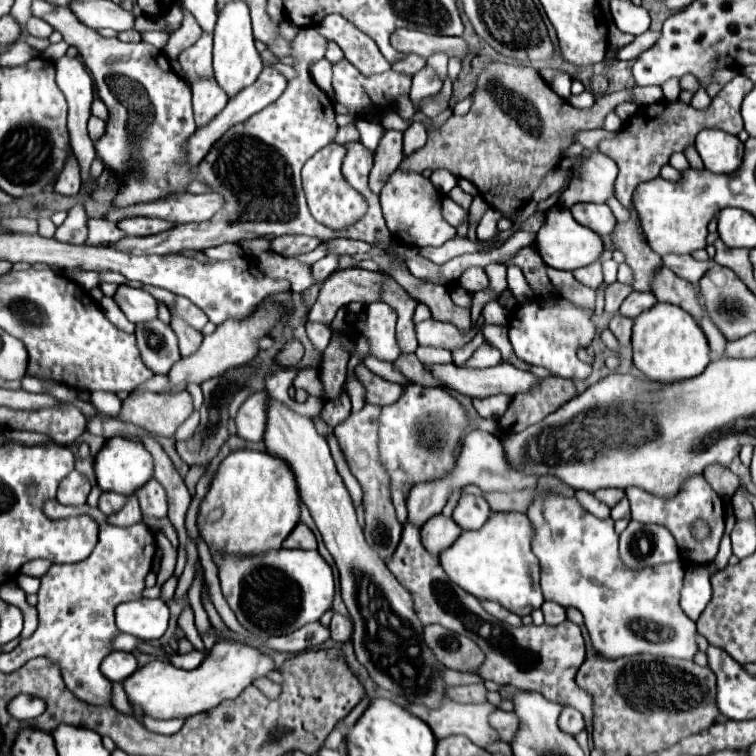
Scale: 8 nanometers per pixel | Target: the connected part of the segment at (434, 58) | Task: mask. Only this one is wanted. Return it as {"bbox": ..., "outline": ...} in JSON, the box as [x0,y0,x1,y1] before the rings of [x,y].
{"bbox":[426,52,448,82],"outline":[[[440,52],[432,54],[432,56],[428,58],[426,66],[430,66],[430,68],[438,74],[438,78],[440,78],[442,82],[446,80],[446,66],[448,66],[448,58],[446,58],[446,54],[440,54]]]}

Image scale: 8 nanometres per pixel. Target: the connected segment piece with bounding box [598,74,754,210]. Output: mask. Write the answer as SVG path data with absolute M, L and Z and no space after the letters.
M738 74L732 82L728 82L722 92L712 100L712 104L706 110L696 110L690 104L684 104L680 100L676 102L656 102L650 106L638 108L638 112L626 122L626 128L610 138L600 142L598 150L606 156L610 156L618 168L620 174L615 181L615 197L630 210L632 206L632 194L640 182L652 180L660 174L660 168L668 164L670 154L684 152L686 146L694 144L694 138L704 128L720 128L730 134L738 134L744 128L742 116L740 116L740 104L744 96L752 90L752 80Z

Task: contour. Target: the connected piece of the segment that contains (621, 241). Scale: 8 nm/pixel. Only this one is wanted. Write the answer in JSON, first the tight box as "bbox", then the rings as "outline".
{"bbox":[612,214,662,292],"outline":[[[636,214],[624,224],[616,224],[612,240],[618,250],[624,252],[626,264],[634,270],[634,290],[638,292],[652,292],[650,280],[654,272],[662,266],[662,258],[646,244],[640,236],[640,226]]]}

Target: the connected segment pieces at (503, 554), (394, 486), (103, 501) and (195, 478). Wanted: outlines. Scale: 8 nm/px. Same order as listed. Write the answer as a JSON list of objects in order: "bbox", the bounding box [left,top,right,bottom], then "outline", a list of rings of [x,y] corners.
[{"bbox":[440,512,540,616],"outline":[[[492,512],[480,530],[466,530],[458,540],[440,552],[440,564],[454,584],[478,600],[498,602],[502,608],[526,616],[540,608],[540,564],[530,546],[532,526],[522,512]]]},{"bbox":[380,384,468,522],"outline":[[[408,384],[402,398],[382,408],[380,414],[380,458],[390,474],[392,502],[398,522],[406,522],[406,496],[418,482],[448,476],[454,468],[454,450],[468,428],[466,408],[444,388]]]},{"bbox":[98,492,128,516],"outline":[[[102,492],[102,494],[100,494],[100,500],[98,500],[98,508],[100,508],[106,516],[110,516],[110,514],[118,512],[118,510],[122,508],[122,504],[126,504],[126,500],[128,500],[128,496],[124,496],[124,494]]]},{"bbox":[184,466,206,498],"outline":[[[192,466],[189,469],[189,472],[187,473],[186,477],[184,478],[191,498],[193,498],[196,494],[196,484],[201,478],[202,474],[204,474],[204,470],[206,470],[206,466]]]}]

